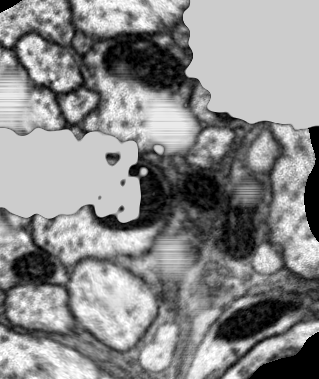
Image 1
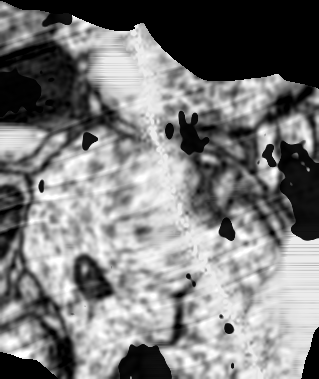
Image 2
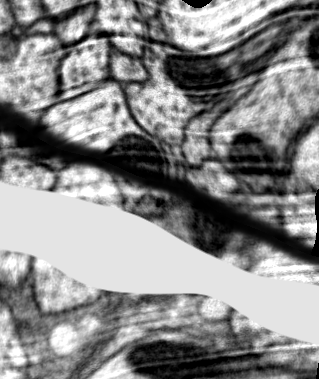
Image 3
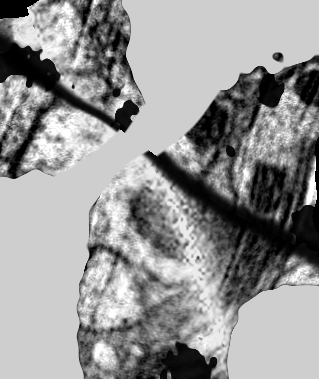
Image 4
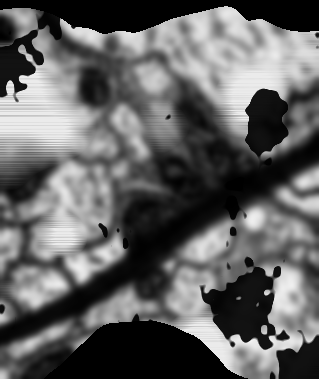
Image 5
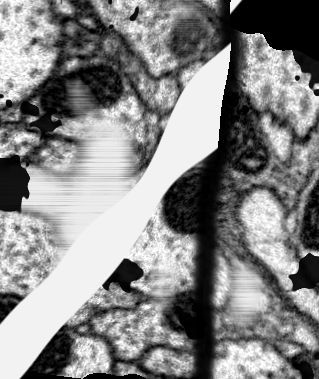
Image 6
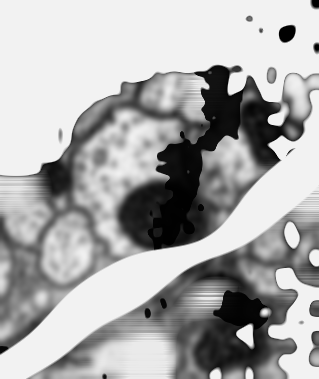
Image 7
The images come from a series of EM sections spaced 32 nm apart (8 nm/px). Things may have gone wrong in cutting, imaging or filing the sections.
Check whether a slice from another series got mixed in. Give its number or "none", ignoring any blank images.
2

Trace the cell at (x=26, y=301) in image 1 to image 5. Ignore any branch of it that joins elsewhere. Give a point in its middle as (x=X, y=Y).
(x=189, y=292)

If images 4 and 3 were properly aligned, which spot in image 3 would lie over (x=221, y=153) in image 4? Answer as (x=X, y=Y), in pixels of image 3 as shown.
(x=208, y=111)

